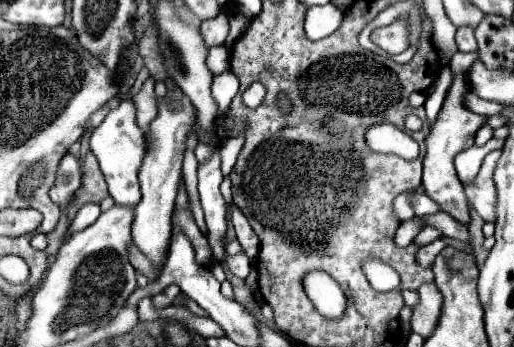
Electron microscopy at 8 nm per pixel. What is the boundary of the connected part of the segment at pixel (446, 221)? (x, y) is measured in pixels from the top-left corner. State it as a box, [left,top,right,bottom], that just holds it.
[425,212,473,244]

